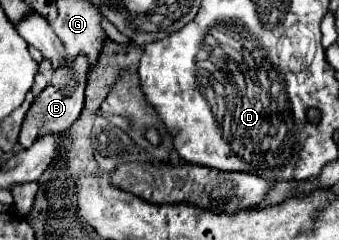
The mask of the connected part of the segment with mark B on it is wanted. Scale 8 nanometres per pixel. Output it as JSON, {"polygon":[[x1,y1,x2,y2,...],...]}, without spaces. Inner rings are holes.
{"polygon":[[83,52,71,62,71,66,61,66,61,68,53,70,47,88,35,98,29,112,25,114,25,120,23,120,23,126,19,132,19,144,23,148,29,148,37,140,37,136,43,136,45,132,67,130,79,118,83,100,85,100,85,86,87,86,89,70,91,70,91,64,87,62,87,56]]}

